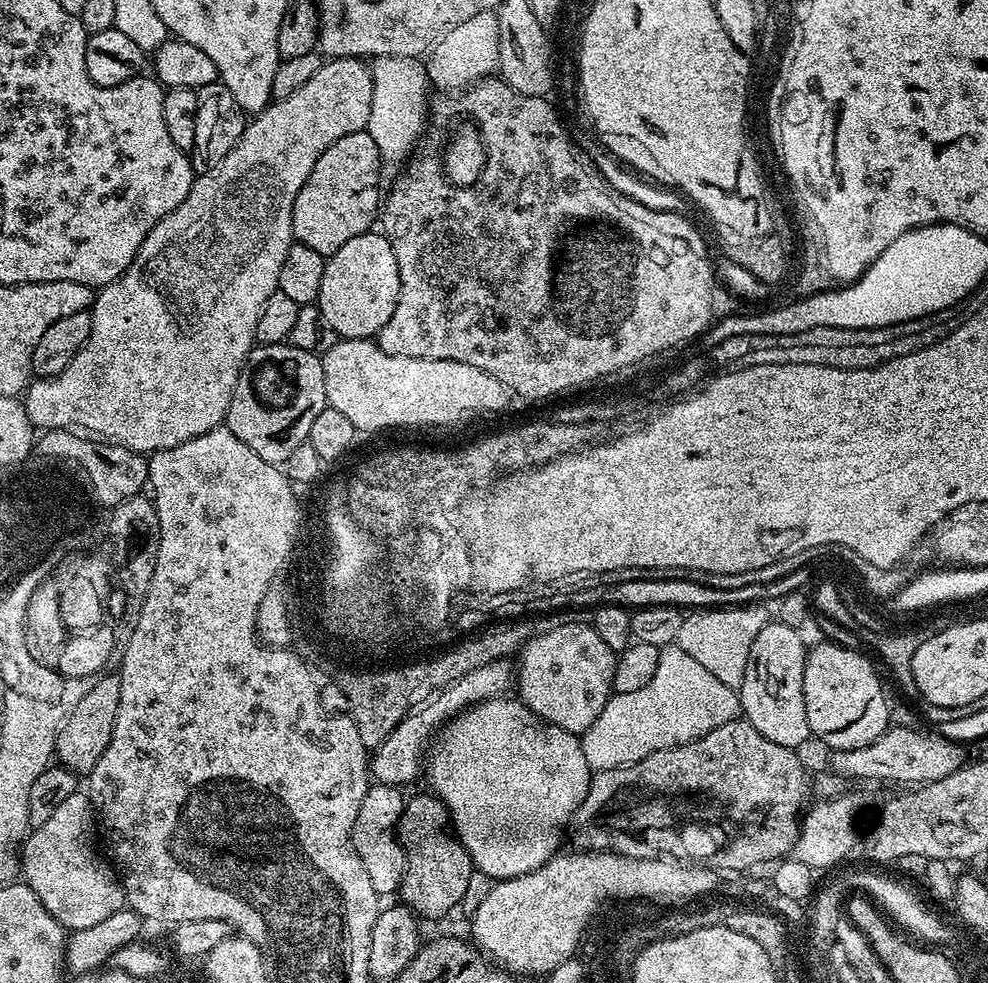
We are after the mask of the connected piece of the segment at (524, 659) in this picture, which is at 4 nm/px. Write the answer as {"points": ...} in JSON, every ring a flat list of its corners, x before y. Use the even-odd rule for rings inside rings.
{"points":[[584,622,584,624,556,624,549,632,537,631,532,635,524,647,518,653,518,661,514,668,514,688,518,693,518,699,527,706,535,716,539,716,541,720,545,720,548,724,558,726,567,732,575,732,582,734,592,725,594,718,598,718,598,714,602,714,602,706,606,706,608,699,613,696,612,683,614,682,614,666,616,665,617,653,610,650,610,646,606,646,606,642,602,642,602,638,598,638,598,634,594,634,591,623]]}

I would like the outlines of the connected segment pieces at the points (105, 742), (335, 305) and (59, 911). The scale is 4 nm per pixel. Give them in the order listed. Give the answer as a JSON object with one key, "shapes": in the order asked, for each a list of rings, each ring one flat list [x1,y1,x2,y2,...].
{"shapes":[[[104,674,94,682,82,700,64,720,57,732,55,759,65,768,77,774,87,774,98,766,98,758,110,746,110,734,114,734,114,718,118,714,118,694,120,693,119,675]],[[379,231,364,232,358,238,350,238,342,250,324,261,322,290,318,307,325,325,346,340,367,340,375,337,390,322,394,306,398,302,400,279,398,262,390,242]],[[78,790,70,794,66,802,61,802,46,822,35,825,22,845,20,872,23,883,38,894,42,906,46,906,66,930,94,926,126,904,123,883,118,882,113,865,100,857,96,836,98,840,98,820,92,801]]]}

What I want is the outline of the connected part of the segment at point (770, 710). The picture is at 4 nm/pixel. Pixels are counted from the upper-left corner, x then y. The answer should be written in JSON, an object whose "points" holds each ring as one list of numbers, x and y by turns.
{"points":[[770,622,758,630,758,638,754,638,754,646,750,646,746,674,738,689,743,719,748,720,762,738,770,738,770,742,778,742,778,746,793,750,800,750,812,736,802,694,809,649,804,648,804,640,799,635,797,629,779,622]]}

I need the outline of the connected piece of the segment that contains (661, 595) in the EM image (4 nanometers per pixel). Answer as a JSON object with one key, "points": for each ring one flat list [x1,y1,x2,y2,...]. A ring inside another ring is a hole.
{"points":[[807,567,794,570,785,577,775,578,765,584,754,584,739,587,736,590,714,589,713,586,702,585,690,581,632,581,622,582,618,590,612,592,614,604,622,608,635,610,646,606,674,606,681,610,703,610,705,608,718,608,721,606,739,606,741,604,755,604,757,602,779,601,784,595,792,591,798,591,805,587,804,583,810,580,810,572]]}

